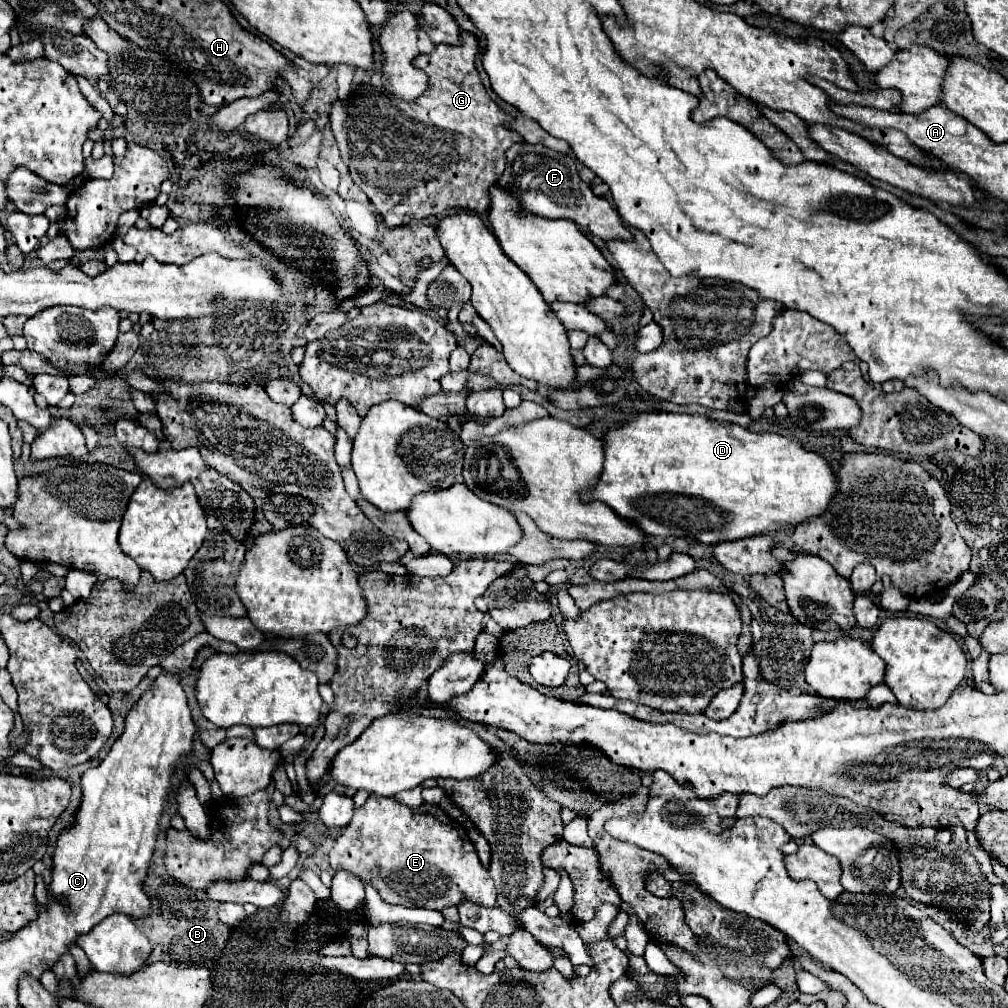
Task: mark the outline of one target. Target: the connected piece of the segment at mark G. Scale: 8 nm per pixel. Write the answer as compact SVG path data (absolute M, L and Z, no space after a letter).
M460 31L460 45L436 45L436 49L426 55L426 53L420 53L414 57L414 65L418 69L422 69L426 75L428 75L428 89L422 93L422 97L414 99L414 103L406 103L406 101L400 101L396 99L394 95L390 95L390 91L382 89L382 87L372 87L372 85L360 85L356 87L346 99L338 99L338 103L334 103L334 107L330 109L330 129L336 137L336 143L338 143L338 149L340 149L340 157L342 161L346 163L346 167L350 169L350 175L352 175L352 181L368 195L368 199L374 203L376 207L376 213L384 219L384 225L386 227L398 227L398 225L404 225L404 223L410 223L414 219L426 219L426 217L438 217L442 215L446 209L472 209L476 213L486 213L488 211L488 205L490 205L490 197L488 197L488 187L492 183L496 183L504 171L504 165L506 165L506 149L512 145L512 143L520 143L522 137L504 127L506 123L510 123L510 115L504 113L492 99L490 95L486 93L482 81L480 81L480 75L476 71L476 53L478 53L478 39L474 35L470 35L468 31Z

